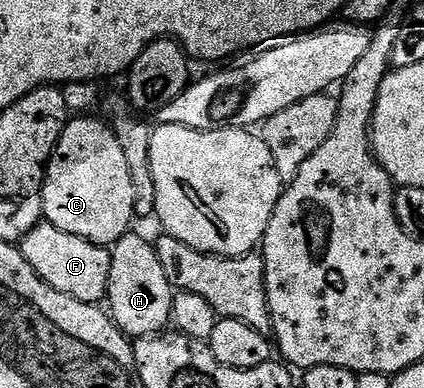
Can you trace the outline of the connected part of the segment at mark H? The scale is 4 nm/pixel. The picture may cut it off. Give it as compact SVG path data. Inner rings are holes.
M130 231L111 247L111 275L107 294L111 320L122 334L132 339L144 339L160 334L173 316L175 285L167 279L163 263L159 263L154 242ZM113 312L113 313L112 313Z

